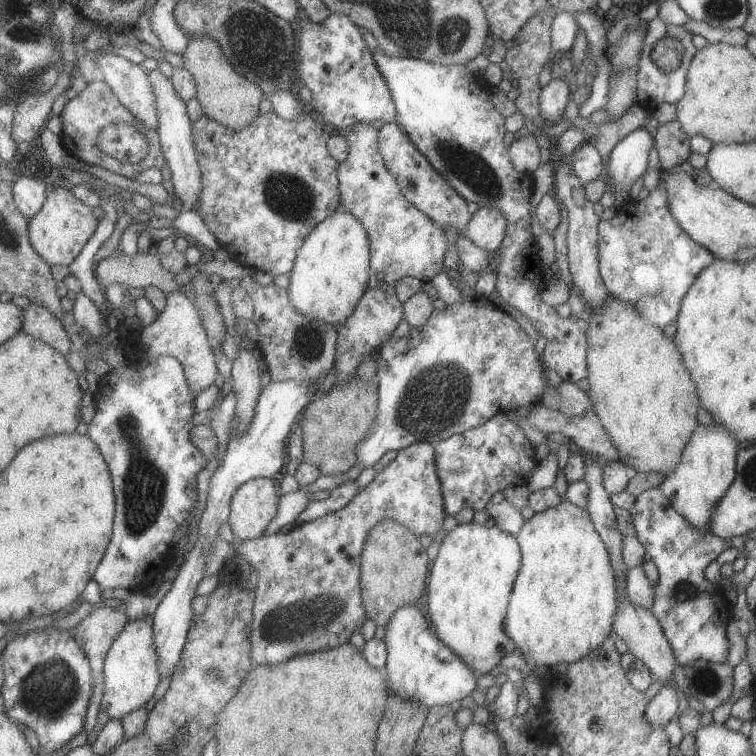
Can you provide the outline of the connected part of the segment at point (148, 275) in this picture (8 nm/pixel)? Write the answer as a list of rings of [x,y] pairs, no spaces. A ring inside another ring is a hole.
[[[115,249],[108,258],[97,264],[96,277],[103,290],[114,283],[128,289],[156,286],[166,295],[174,290],[184,289],[188,292],[189,289],[189,286],[180,286],[176,275],[173,276],[160,264],[158,254],[148,251],[128,255]]]

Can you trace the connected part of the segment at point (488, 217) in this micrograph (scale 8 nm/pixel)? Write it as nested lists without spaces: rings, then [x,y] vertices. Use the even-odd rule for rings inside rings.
[[[490,206],[480,207],[472,215],[465,238],[472,240],[478,248],[484,248],[495,254],[499,251],[500,244],[506,236],[506,226],[508,226],[508,220],[504,218],[500,210],[495,210]]]

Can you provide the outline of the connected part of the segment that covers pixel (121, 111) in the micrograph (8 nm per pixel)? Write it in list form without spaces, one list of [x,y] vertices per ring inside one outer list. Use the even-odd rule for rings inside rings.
[[[98,77],[92,83],[80,86],[79,94],[73,100],[70,100],[64,110],[61,113],[61,120],[63,124],[63,130],[60,135],[63,147],[68,155],[76,158],[78,161],[86,163],[87,165],[100,166],[115,174],[120,174],[130,180],[135,180],[141,173],[150,168],[164,168],[166,160],[164,159],[161,143],[156,131],[146,127],[146,124],[142,120],[138,120],[128,108],[122,106],[122,102],[114,95],[114,92],[110,89],[110,86]],[[112,122],[126,122],[126,124],[132,124],[134,128],[138,128],[142,134],[148,138],[148,144],[150,144],[150,150],[146,154],[146,158],[138,164],[130,164],[130,162],[120,162],[104,154],[97,146],[96,140],[98,140],[98,134],[104,126],[108,126]]]

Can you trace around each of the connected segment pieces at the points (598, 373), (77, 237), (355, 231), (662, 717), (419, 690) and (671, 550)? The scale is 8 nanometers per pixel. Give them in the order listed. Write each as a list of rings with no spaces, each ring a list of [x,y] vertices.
[[[608,294],[608,300],[606,300],[606,304],[604,304],[602,308],[590,310],[588,315],[587,313],[585,314],[585,317],[588,321],[588,330],[586,330],[586,338],[588,338],[586,344],[587,380],[590,383],[590,390],[587,391],[587,394],[590,398],[590,402],[594,404],[593,412],[600,418],[606,433],[612,440],[612,444],[614,444],[616,450],[618,450],[618,460],[630,468],[632,473],[660,472],[664,477],[668,476],[670,472],[674,472],[676,464],[680,462],[680,454],[682,454],[682,450],[686,448],[686,444],[690,442],[690,436],[692,436],[692,432],[698,428],[699,424],[697,420],[699,409],[697,388],[694,380],[692,380],[692,374],[690,374],[688,368],[684,366],[682,354],[678,352],[674,340],[672,338],[666,338],[662,328],[654,326],[646,316],[642,316],[638,310],[634,310],[634,306],[624,304],[622,300],[614,298],[612,294]]]
[[[54,188],[48,194],[42,210],[29,221],[29,238],[32,247],[49,266],[67,266],[78,257],[82,248],[98,230],[100,220],[94,217],[93,208],[74,196],[68,188]]]
[[[339,207],[334,210],[326,220],[314,226],[314,230],[306,236],[298,252],[294,268],[288,276],[290,286],[287,292],[295,310],[306,314],[312,320],[334,324],[334,327],[346,322],[346,318],[354,312],[360,298],[367,292],[371,278],[370,242],[364,224],[354,214],[350,214],[346,208]]]
[[[664,686],[649,702],[646,708],[646,720],[650,722],[650,726],[666,728],[677,713],[681,712],[683,706],[681,691]]]
[[[400,606],[390,616],[383,641],[387,647],[387,666],[384,671],[387,688],[400,698],[420,702],[430,710],[434,706],[450,706],[452,702],[462,701],[476,690],[474,670],[470,670],[466,662],[462,662],[437,638],[427,616],[417,606]]]
[[[659,486],[644,490],[629,512],[639,542],[646,548],[646,553],[652,557],[659,571],[651,612],[658,618],[675,660],[681,667],[695,659],[727,663],[730,651],[727,626],[734,619],[734,606],[726,598],[723,588],[716,587],[714,582],[706,579],[704,570],[722,552],[731,548],[732,542],[694,528],[684,516],[678,514],[670,498],[662,494]]]

